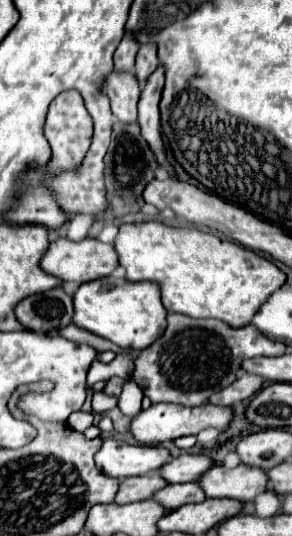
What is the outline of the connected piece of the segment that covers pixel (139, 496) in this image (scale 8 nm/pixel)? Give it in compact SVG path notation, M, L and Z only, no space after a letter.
M158 473L122 479L120 491L116 495L116 503L132 503L132 501L150 499L154 495L154 491L160 491L166 485L168 485L168 481L162 479L162 475L158 475Z

